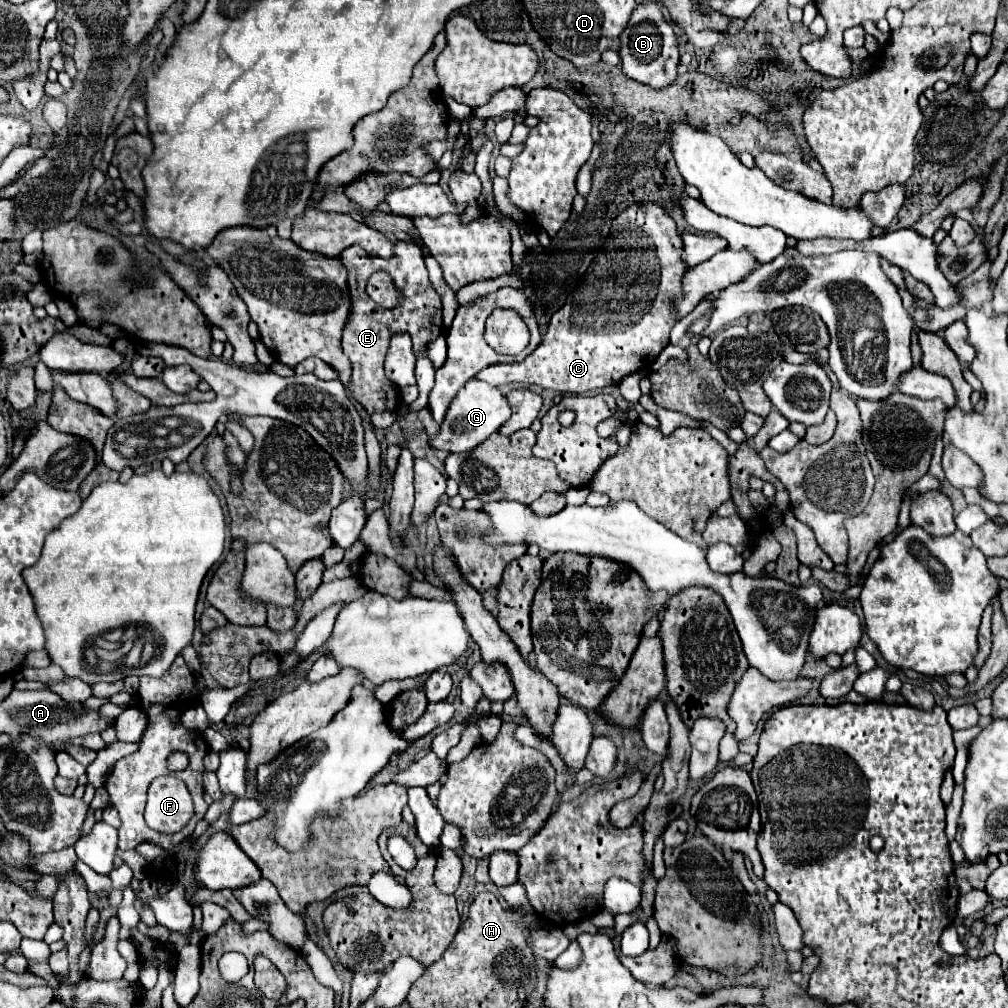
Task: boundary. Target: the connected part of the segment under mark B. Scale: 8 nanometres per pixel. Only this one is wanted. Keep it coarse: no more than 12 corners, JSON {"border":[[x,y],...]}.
{"border":[[658,2],[636,6],[622,32],[622,72],[666,88],[680,62]]}

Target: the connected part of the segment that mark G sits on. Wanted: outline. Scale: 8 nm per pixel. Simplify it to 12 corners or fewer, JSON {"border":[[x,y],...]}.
{"border":[[468,380],[456,394],[436,450],[468,452],[512,416],[504,392]]}

